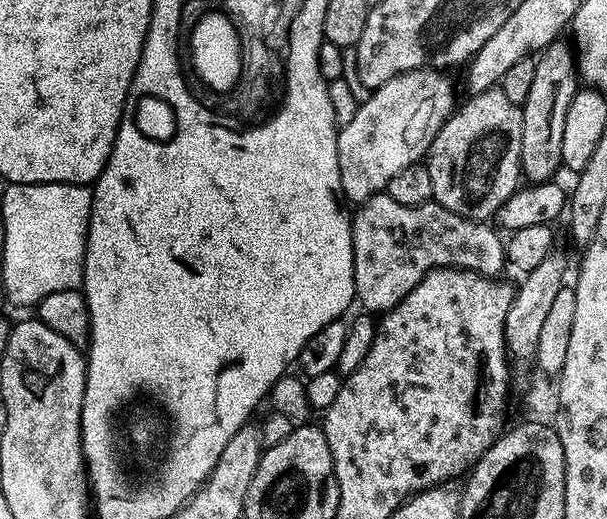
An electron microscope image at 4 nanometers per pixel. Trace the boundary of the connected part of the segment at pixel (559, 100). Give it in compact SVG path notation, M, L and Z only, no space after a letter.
M554 43L536 58L535 76L531 92L521 106L523 139L521 140L521 176L526 182L540 183L550 180L556 169L562 168L563 123L567 120L567 107L579 88L579 74L575 53L568 44Z

